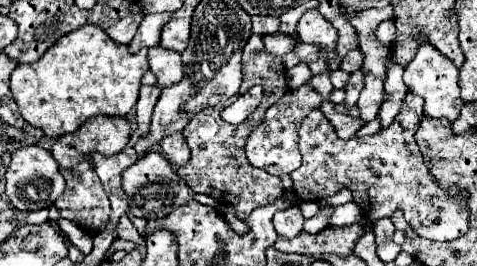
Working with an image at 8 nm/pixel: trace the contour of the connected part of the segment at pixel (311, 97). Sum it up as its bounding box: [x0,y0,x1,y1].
[246,83,322,177]

